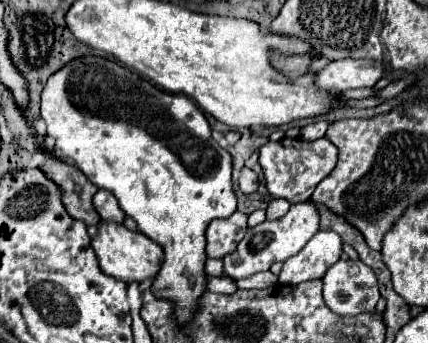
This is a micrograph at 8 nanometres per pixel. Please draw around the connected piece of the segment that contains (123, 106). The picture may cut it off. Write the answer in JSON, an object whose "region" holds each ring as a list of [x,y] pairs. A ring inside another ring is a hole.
{"region":[[[88,55],[88,57],[80,57],[76,61],[70,61],[64,69],[56,71],[48,79],[48,83],[46,83],[44,91],[42,91],[42,119],[48,125],[48,137],[54,139],[54,147],[70,163],[74,163],[86,175],[88,181],[92,181],[100,189],[108,189],[118,199],[118,203],[124,209],[124,213],[138,223],[138,229],[144,235],[148,235],[152,241],[156,241],[158,245],[162,245],[162,249],[164,249],[164,267],[154,277],[152,289],[168,289],[168,297],[164,297],[164,299],[174,301],[178,323],[184,325],[186,321],[190,321],[190,317],[196,311],[196,305],[198,305],[198,295],[204,293],[204,281],[206,281],[206,273],[204,273],[204,261],[206,261],[204,245],[206,245],[206,239],[204,239],[204,233],[206,233],[206,227],[208,227],[208,223],[212,219],[230,217],[236,211],[236,195],[232,191],[232,177],[230,177],[230,173],[232,173],[232,159],[230,159],[228,151],[224,151],[212,139],[212,131],[210,131],[210,125],[208,125],[204,113],[188,97],[184,97],[184,95],[170,95],[166,91],[160,91],[158,87],[154,87],[152,83],[148,83],[146,79],[142,79],[138,73],[132,73],[130,69],[118,65],[116,61],[110,61],[106,57],[98,57],[98,55]]]}

